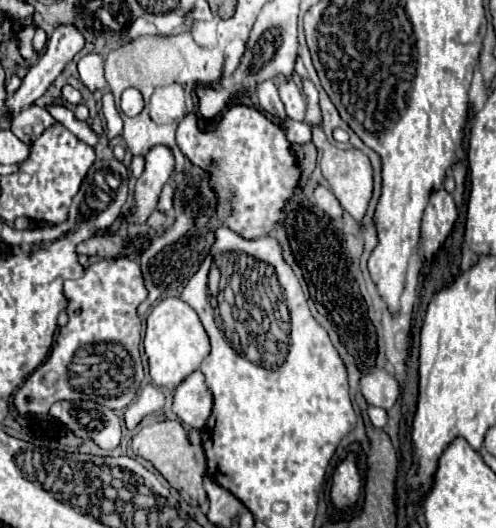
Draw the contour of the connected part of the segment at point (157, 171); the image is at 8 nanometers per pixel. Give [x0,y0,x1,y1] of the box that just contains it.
[127,147,173,225]

